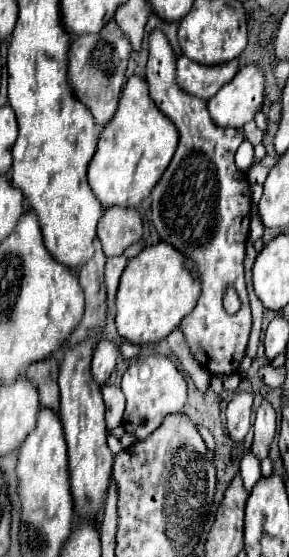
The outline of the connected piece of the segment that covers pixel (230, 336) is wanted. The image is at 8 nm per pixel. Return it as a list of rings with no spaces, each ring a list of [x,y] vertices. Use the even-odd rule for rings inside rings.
[[[154,30],[150,34],[146,84],[158,110],[174,122],[180,134],[176,154],[152,190],[152,224],[156,226],[162,242],[172,244],[196,264],[202,282],[198,304],[186,318],[182,318],[180,330],[192,356],[210,374],[234,374],[246,356],[252,328],[244,284],[244,252],[250,230],[252,194],[244,172],[234,162],[234,154],[242,144],[244,134],[236,128],[216,126],[206,110],[206,102],[180,90],[176,84],[176,56],[162,30]],[[228,282],[236,286],[242,300],[242,308],[236,314],[228,314],[222,306]]]

